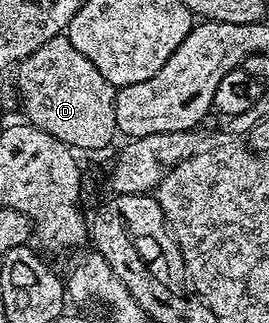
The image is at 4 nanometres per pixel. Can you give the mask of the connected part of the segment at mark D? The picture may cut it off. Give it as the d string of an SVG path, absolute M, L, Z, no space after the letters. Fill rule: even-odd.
M62 34L43 42L35 54L16 65L17 88L21 91L24 119L39 130L59 138L74 150L105 148L118 135L115 122L117 89Z

